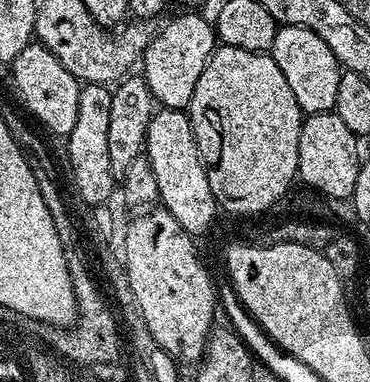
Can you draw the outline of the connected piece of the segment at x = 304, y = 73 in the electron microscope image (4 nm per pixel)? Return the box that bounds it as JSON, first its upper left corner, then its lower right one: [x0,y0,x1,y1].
[271,26,343,115]

